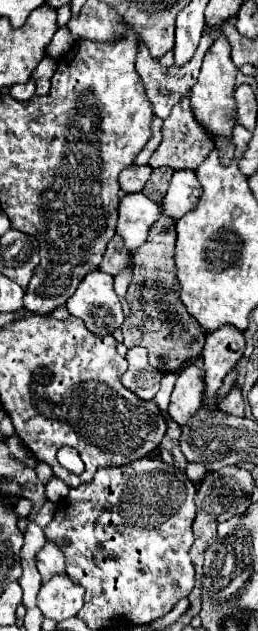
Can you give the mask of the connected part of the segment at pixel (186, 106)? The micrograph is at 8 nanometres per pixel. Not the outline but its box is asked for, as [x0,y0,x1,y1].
[149,92,215,170]

